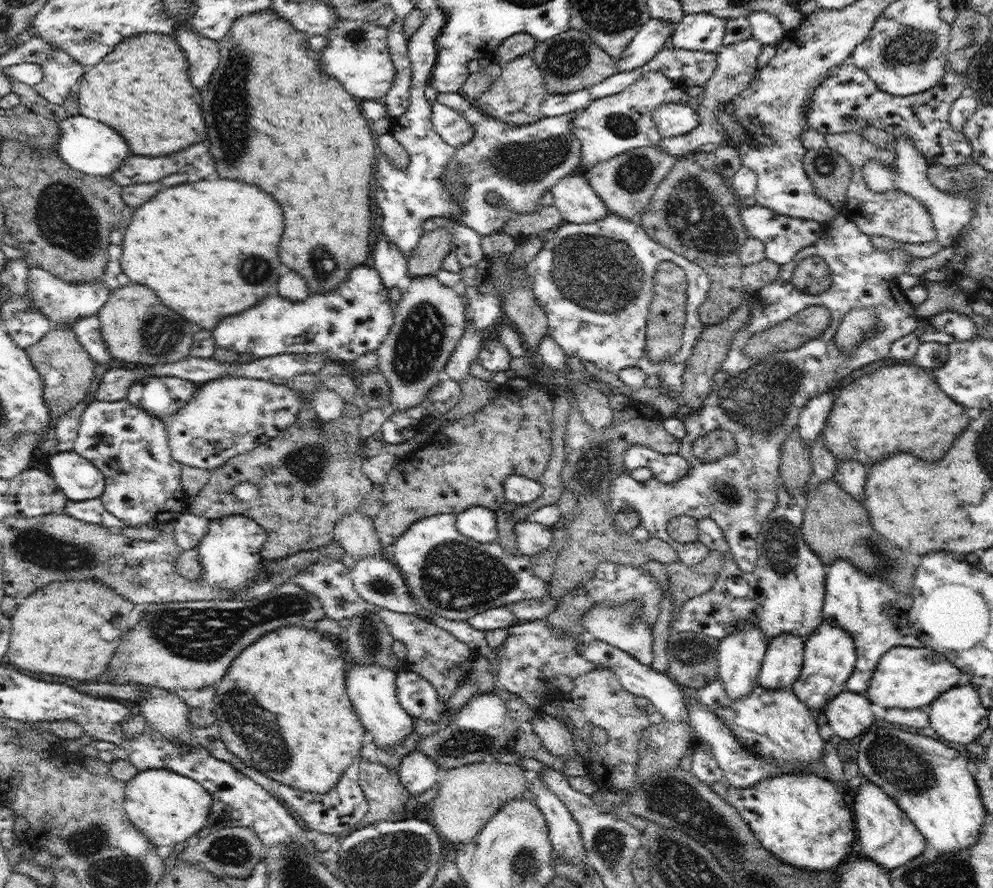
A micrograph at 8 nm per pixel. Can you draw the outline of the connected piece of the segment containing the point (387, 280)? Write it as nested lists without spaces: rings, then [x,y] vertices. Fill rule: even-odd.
[[[383,234],[372,254],[372,264],[379,272],[382,284],[387,290],[396,287],[398,282],[409,276],[409,264],[407,258],[400,252],[400,249],[390,242]]]

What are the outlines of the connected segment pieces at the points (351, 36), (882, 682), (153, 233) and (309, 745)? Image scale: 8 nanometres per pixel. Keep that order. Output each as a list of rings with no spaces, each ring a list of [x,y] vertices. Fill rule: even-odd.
[[[338,17],[335,27],[327,34],[327,47],[320,52],[321,62],[324,64],[324,70],[334,76],[336,80],[340,80],[340,84],[352,94],[358,96],[361,100],[382,100],[388,90],[390,90],[394,77],[396,76],[396,69],[391,59],[389,46],[387,45],[387,32],[389,25],[378,26],[374,22],[368,20],[342,20]]]
[[[895,646],[885,652],[872,675],[866,696],[884,708],[922,708],[931,705],[943,692],[965,680],[964,674],[944,655],[926,646]]]
[[[238,180],[178,184],[158,192],[134,212],[122,242],[122,270],[132,282],[150,286],[168,308],[176,310],[186,320],[196,322],[204,330],[214,330],[224,316],[244,312],[266,294],[278,290],[278,246],[282,232],[284,214],[280,204],[254,184]]]
[[[308,627],[272,630],[254,644],[249,644],[232,661],[213,698],[221,740],[230,752],[276,783],[318,794],[330,792],[340,782],[352,763],[352,757],[360,756],[362,740],[367,733],[346,696],[346,662],[340,648],[342,645],[334,640]],[[268,712],[276,722],[268,722]]]

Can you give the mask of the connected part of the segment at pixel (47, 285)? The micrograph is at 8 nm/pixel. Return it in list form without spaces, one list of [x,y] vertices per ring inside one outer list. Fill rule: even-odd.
[[[32,265],[27,278],[26,293],[32,299],[34,307],[50,319],[52,329],[70,329],[72,325],[82,319],[98,315],[100,309],[110,297],[110,292],[104,287],[103,281],[96,282],[68,282],[50,278],[47,271],[41,271],[36,265]]]

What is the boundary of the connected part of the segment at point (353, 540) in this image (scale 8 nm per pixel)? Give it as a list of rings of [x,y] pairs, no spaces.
[[[359,510],[345,514],[335,524],[335,539],[342,545],[344,552],[356,560],[387,553],[383,550],[373,519]]]

